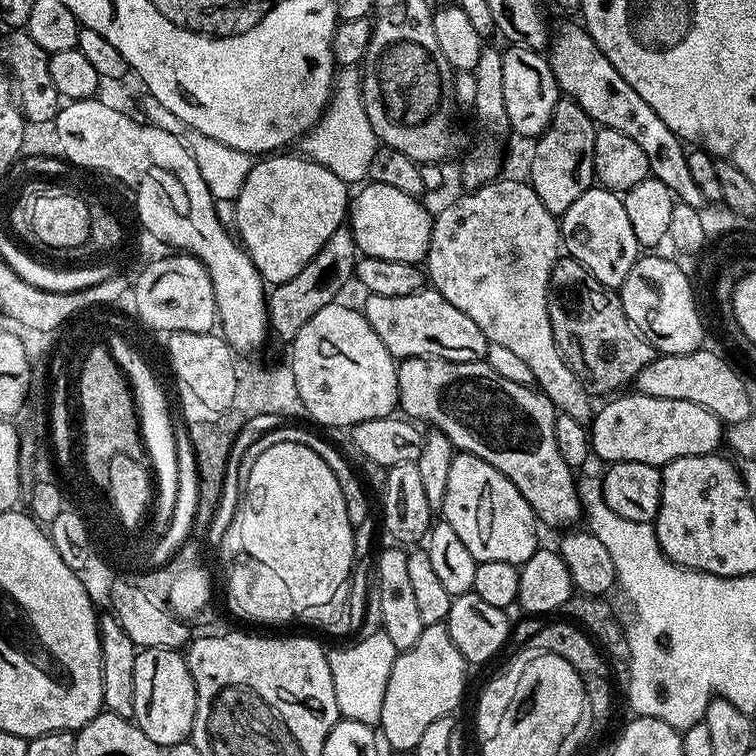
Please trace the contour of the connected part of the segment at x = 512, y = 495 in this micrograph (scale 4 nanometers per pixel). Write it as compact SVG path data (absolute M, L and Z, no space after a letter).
M457 451L450 462L442 519L458 533L477 562L510 562L519 566L525 564L538 547L538 521L534 510L530 510L530 502L518 494L518 486L514 486L510 478L469 452Z

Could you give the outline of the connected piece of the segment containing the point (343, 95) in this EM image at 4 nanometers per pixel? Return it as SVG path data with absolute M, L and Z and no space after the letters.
M358 66L340 68L334 80L335 90L327 108L315 127L300 142L308 159L326 166L347 184L361 183L370 174L371 159L380 147L370 118L366 115L363 97L363 73Z

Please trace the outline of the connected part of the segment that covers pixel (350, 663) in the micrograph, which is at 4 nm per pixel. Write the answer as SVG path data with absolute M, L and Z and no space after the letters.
M375 630L349 648L336 648L328 652L330 674L334 678L334 698L338 698L338 710L345 720L379 725L382 718L382 698L386 698L386 682L390 682L390 670L394 666L398 649L382 630Z

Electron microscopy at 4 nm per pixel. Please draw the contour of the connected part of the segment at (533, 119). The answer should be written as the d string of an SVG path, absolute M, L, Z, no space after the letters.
M509 47L502 62L502 90L506 94L506 121L520 136L539 138L548 129L562 93L547 59L535 48Z

